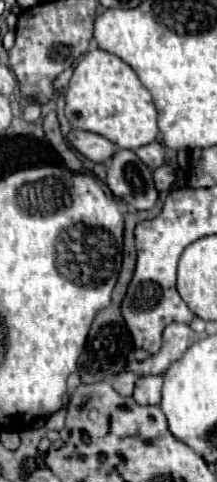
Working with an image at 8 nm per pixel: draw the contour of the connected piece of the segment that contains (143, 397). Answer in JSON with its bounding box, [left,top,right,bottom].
[133,376,163,406]

